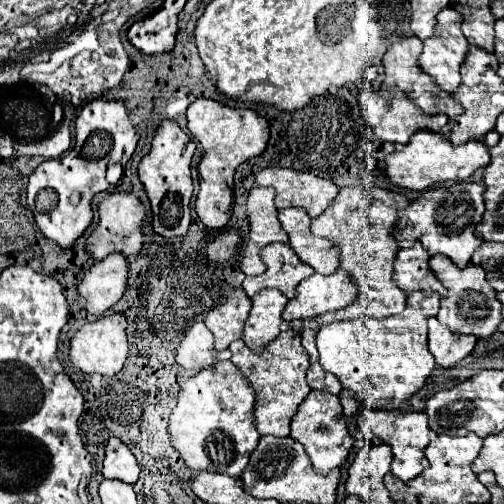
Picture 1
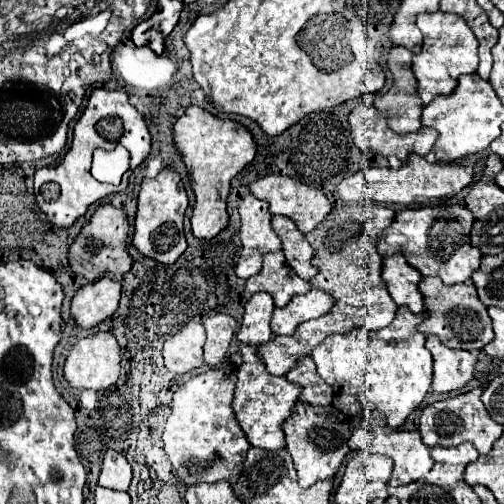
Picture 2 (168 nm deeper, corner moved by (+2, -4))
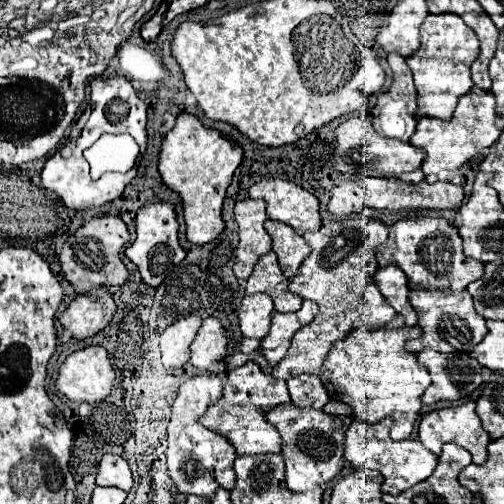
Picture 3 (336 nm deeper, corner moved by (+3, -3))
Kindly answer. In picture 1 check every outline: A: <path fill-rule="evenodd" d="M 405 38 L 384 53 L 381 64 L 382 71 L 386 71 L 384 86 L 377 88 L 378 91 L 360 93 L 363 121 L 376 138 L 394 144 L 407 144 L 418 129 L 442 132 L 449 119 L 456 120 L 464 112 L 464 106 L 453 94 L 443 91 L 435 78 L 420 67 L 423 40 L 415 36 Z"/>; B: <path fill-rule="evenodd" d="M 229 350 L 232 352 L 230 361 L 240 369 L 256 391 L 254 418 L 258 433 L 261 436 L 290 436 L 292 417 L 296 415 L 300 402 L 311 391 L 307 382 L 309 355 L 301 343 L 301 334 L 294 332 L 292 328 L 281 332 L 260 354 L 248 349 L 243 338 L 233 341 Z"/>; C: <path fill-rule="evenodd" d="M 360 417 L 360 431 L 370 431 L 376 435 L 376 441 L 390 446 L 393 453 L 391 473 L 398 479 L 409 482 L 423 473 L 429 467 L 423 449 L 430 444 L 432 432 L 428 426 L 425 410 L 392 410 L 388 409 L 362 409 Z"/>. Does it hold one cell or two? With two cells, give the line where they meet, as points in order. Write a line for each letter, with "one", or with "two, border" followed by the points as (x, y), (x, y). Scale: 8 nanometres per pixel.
A: two, border (383, 86), (399, 88), (426, 113), (443, 112), (448, 119)
B: one
C: one

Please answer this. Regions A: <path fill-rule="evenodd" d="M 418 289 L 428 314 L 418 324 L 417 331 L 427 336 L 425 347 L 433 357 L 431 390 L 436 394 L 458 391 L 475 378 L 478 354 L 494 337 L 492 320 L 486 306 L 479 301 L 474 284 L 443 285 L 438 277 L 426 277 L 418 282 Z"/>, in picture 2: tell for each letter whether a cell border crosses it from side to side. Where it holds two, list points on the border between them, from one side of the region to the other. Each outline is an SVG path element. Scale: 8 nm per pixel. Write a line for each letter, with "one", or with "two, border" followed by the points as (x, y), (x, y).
A: two, border (427, 336), (433, 334), (442, 344), (450, 348), (462, 348), (477, 355)

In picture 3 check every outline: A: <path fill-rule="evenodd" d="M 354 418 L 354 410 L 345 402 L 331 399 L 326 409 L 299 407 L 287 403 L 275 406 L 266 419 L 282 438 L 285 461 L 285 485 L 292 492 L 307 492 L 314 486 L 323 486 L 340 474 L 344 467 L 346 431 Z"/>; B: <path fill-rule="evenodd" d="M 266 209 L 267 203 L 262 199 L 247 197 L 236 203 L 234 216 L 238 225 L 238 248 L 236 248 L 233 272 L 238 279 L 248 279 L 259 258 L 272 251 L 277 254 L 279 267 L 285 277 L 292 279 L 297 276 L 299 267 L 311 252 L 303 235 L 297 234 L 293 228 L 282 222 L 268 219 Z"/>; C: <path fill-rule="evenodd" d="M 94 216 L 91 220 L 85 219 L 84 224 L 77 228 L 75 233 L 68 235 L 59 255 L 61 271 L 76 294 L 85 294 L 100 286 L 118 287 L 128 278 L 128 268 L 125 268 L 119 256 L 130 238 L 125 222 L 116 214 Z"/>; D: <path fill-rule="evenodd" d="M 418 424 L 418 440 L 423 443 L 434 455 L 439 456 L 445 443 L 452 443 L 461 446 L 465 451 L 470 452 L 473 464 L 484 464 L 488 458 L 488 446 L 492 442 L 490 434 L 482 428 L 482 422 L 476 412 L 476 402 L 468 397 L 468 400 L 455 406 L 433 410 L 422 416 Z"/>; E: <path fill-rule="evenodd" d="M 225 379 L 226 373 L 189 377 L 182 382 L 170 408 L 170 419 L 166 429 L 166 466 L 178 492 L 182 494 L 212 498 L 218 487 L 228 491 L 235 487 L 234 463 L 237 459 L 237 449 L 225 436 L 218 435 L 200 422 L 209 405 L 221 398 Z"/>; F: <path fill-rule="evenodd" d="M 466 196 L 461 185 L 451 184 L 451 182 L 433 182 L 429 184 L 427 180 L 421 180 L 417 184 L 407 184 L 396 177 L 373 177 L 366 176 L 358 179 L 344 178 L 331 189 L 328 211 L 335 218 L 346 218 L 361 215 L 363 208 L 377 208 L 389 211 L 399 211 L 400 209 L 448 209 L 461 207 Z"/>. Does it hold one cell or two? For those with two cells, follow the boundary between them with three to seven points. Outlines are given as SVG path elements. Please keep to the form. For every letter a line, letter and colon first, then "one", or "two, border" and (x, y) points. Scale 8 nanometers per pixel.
A: two, border (326, 408), (330, 414), (343, 414), (350, 418)
B: two, border (267, 218), (264, 222), (264, 230), (269, 236), (272, 250)
C: one
D: one
E: one
F: one

